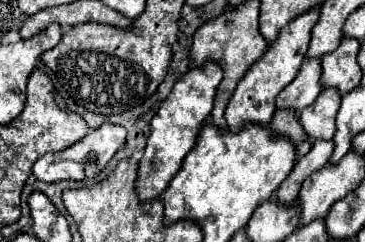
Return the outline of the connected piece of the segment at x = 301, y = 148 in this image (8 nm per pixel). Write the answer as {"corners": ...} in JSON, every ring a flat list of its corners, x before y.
{"corners":[[276,111,272,117,270,127,286,137,290,137,296,143,298,149,298,157,306,155,312,147,310,139,306,139,306,131,302,131,302,125,298,123,298,115,296,111]]}

